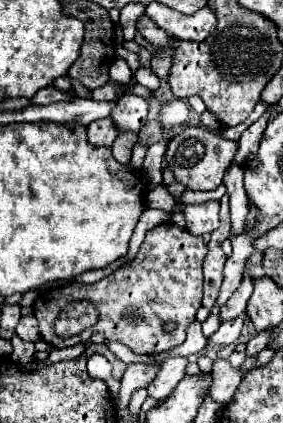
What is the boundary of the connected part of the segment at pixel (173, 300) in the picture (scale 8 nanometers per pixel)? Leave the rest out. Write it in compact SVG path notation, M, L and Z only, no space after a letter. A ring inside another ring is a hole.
M159 224L147 232L145 242L137 258L115 270L111 276L95 282L95 284L65 284L39 294L33 304L33 314L39 320L41 336L53 348L65 348L81 344L81 336L73 338L59 338L53 330L53 322L59 316L61 308L67 306L71 300L91 300L99 310L99 322L89 330L101 332L107 342L117 340L129 346L137 354L159 354L173 350L175 346L183 344L187 326L195 320L197 310L201 308L203 300L203 272L201 264L207 256L207 246L201 236L191 236L187 230L181 230L175 224ZM165 322L175 322L175 332L167 334L163 330Z

